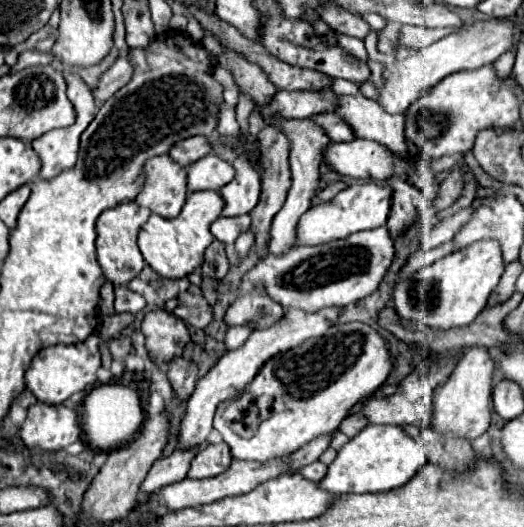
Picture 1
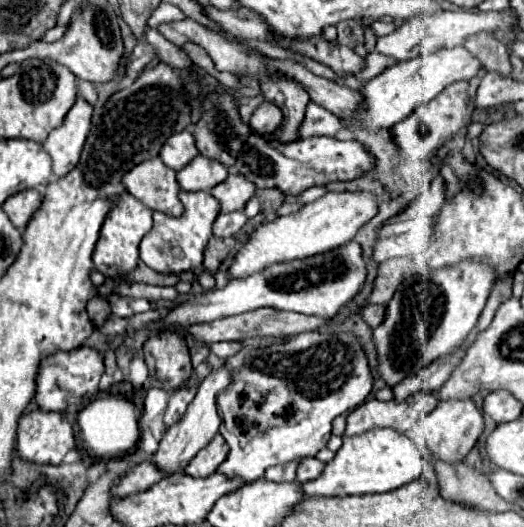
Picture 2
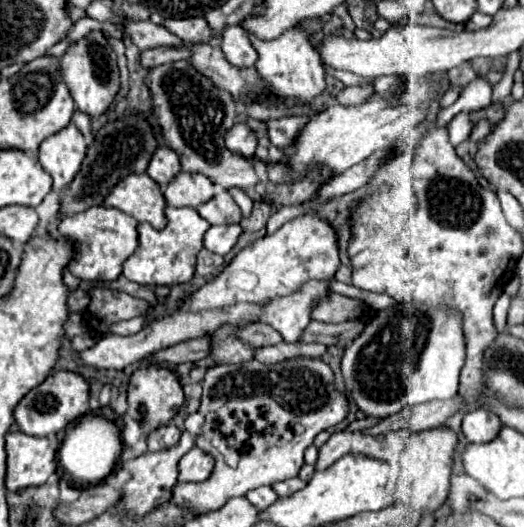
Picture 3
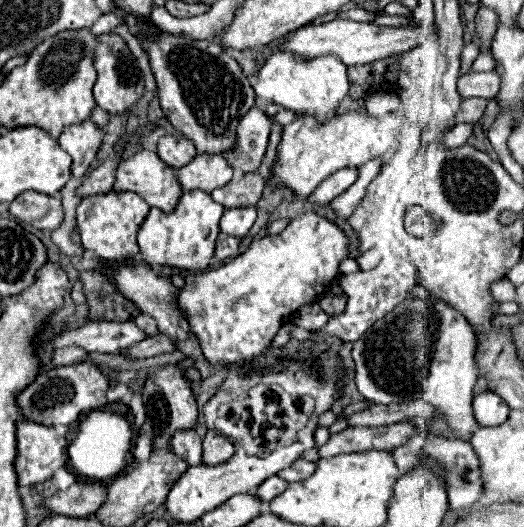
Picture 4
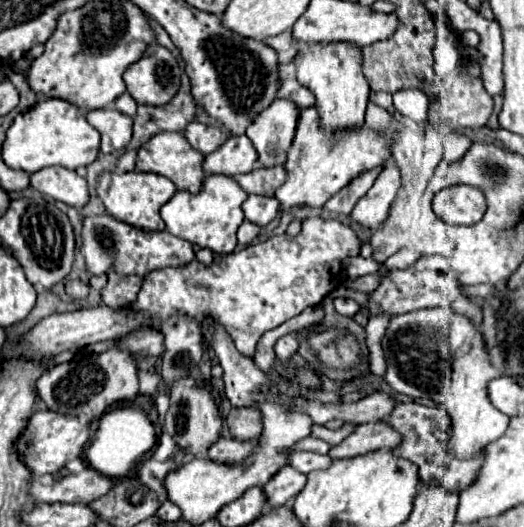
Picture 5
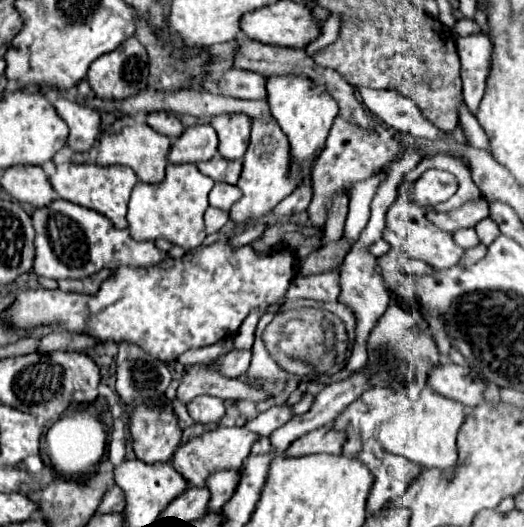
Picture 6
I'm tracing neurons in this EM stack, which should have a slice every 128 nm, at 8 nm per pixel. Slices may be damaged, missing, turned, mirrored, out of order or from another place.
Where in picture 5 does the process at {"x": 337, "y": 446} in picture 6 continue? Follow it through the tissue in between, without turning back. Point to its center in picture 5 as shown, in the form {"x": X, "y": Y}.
{"x": 367, "y": 438}

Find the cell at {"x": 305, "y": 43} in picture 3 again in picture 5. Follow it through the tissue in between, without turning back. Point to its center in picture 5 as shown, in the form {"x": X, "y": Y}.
{"x": 336, "y": 74}

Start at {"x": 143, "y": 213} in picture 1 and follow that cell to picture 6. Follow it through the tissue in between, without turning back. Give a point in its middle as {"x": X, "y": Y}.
{"x": 106, "y": 189}

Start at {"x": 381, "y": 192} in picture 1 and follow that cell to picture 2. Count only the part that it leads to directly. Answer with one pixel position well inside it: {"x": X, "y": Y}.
{"x": 330, "y": 223}

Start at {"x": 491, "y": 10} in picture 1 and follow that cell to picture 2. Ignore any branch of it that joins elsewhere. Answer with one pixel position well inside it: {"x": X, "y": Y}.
{"x": 498, "y": 0}

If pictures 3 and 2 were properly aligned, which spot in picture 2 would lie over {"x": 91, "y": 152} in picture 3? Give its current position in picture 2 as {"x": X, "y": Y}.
{"x": 105, "y": 137}

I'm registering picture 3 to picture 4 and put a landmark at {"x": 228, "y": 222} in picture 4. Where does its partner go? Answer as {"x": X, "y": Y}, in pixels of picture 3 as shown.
{"x": 214, "y": 238}

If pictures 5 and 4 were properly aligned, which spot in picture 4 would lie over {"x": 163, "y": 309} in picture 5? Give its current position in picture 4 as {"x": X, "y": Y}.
{"x": 135, "y": 329}

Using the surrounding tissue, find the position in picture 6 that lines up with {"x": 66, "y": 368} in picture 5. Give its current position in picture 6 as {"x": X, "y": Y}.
{"x": 20, "y": 358}

